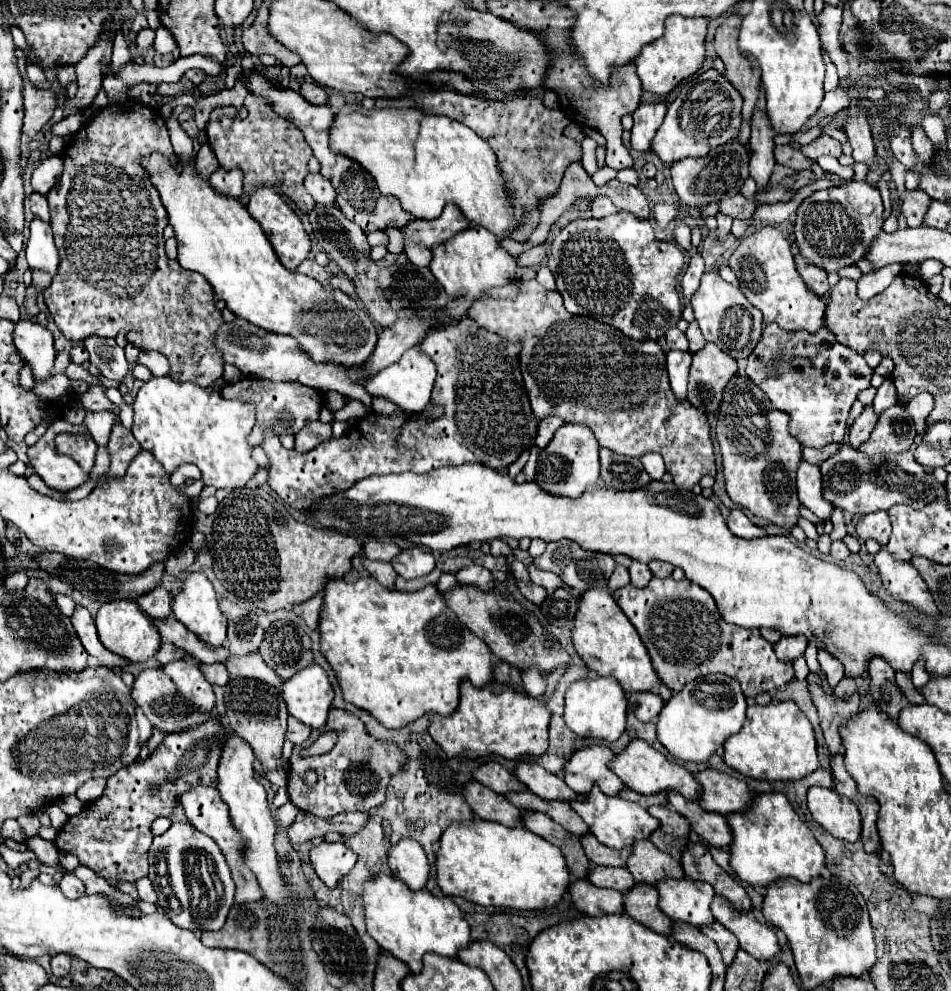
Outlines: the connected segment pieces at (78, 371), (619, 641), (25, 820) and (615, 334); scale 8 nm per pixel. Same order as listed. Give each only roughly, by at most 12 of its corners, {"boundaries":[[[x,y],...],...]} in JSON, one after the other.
{"boundaries":[[[71,362],[66,369],[70,380],[88,385],[101,384],[98,377],[88,374],[88,368]],[[606,588],[586,590],[572,644],[626,692],[660,684]],[[34,814],[18,816],[28,838],[38,834],[40,820]],[[512,280],[474,300],[522,342],[538,420],[716,476],[710,424],[674,398],[658,342]]]}

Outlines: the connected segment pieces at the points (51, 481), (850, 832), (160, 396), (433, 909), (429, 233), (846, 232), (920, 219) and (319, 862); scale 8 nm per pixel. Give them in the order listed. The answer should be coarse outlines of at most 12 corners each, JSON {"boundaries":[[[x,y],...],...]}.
{"boundaries":[[[58,418],[28,448],[30,466],[52,490],[82,486],[88,474],[56,452],[62,432],[88,434]],[[808,790],[812,818],[832,836],[860,838],[858,808],[834,790]],[[170,376],[138,390],[134,438],[168,472],[242,488],[256,404]],[[378,874],[364,882],[368,934],[422,970],[454,958],[470,926],[450,898]],[[448,204],[440,218],[402,228],[404,242],[432,248],[466,230],[462,210]],[[868,182],[814,192],[796,212],[800,254],[856,264],[882,232]],[[908,190],[902,212],[910,228],[924,224],[930,208],[926,192]],[[342,842],[312,846],[318,878],[334,888],[356,864]]]}

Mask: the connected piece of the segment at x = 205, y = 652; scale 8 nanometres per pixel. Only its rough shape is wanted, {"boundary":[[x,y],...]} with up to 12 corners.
{"boundary":[[174,616],[154,620],[162,642],[172,642],[204,664],[230,656],[212,648]]}

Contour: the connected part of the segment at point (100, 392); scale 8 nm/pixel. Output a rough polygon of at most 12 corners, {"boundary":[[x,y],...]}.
{"boundary":[[90,386],[82,394],[84,410],[114,412],[104,386]]}

